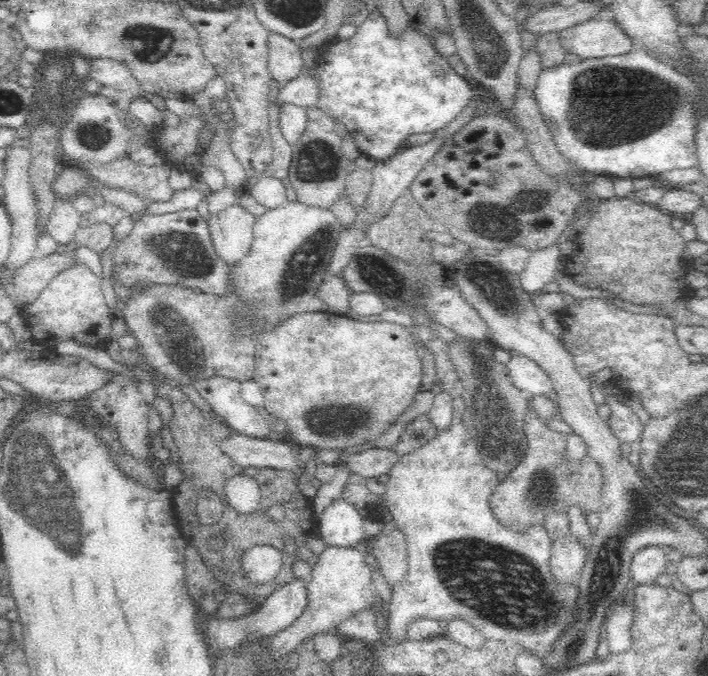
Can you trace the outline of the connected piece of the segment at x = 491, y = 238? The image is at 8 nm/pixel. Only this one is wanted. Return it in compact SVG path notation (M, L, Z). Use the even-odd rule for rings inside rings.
M498 108L476 112L466 126L448 136L424 164L420 174L416 174L408 184L408 192L440 230L454 236L460 246L482 252L486 248L502 250L510 246L526 246L528 250L548 248L558 240L566 226L572 224L580 202L586 200L584 194L574 192L570 182L560 186L540 170L530 156L530 150L526 150L526 138L498 112Z

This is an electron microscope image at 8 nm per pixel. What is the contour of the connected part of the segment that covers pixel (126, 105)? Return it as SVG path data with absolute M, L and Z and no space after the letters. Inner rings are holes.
M88 60L90 62L90 70L88 76L96 82L100 82L106 88L112 88L116 92L116 104L118 108L124 112L124 116L128 116L130 112L130 104L142 96L140 90L140 82L134 78L132 70L116 60Z

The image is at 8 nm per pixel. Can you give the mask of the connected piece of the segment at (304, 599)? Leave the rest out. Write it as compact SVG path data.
M296 578L292 582L282 584L276 588L270 598L260 606L256 614L234 618L234 620L208 620L204 624L204 634L206 634L206 644L210 646L212 654L218 652L218 648L240 648L240 646L250 646L252 642L258 642L260 638L268 638L274 634L280 634L284 628L292 626L308 608L308 588L306 580Z

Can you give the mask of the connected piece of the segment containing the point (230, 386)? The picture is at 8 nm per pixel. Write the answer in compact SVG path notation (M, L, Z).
M214 376L210 380L194 382L192 386L200 392L202 398L206 398L218 418L232 432L254 438L274 436L268 420L258 412L258 408L246 404L242 398L242 382L226 376Z

